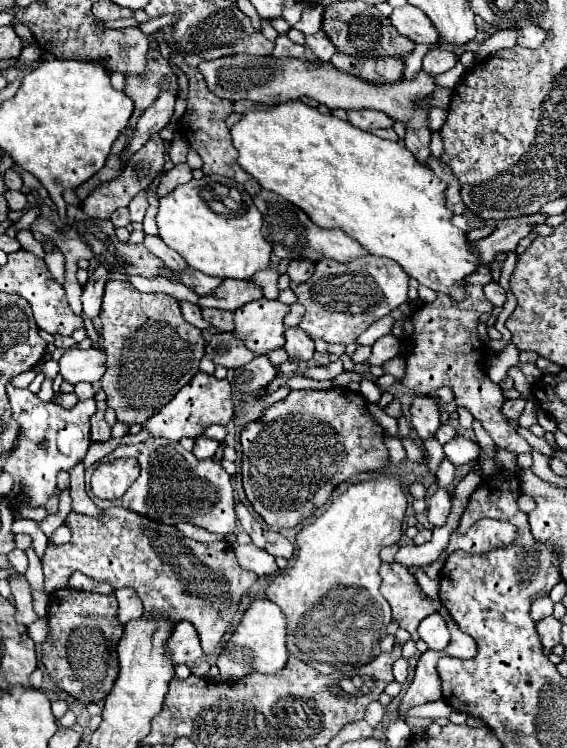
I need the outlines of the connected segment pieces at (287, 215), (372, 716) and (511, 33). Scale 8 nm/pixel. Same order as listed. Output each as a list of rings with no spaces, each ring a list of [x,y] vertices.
[[[262,189],[256,197],[252,197],[252,201],[264,217],[262,233],[264,233],[264,239],[272,245],[272,251],[276,257],[288,257],[288,259],[310,257],[310,259],[318,261],[324,255],[324,257],[332,257],[336,261],[350,261],[350,259],[366,255],[362,251],[362,247],[358,247],[358,243],[354,243],[354,239],[344,235],[344,231],[322,229],[322,227],[314,225],[304,211],[300,211],[296,205],[288,203],[286,199],[282,199],[280,195],[276,195],[272,191]]]
[[[374,701],[374,703],[370,703],[370,707],[366,709],[366,717],[364,717],[364,719],[366,719],[372,727],[378,727],[386,715],[388,715],[388,709],[382,707],[378,701]]]
[[[516,27],[498,31],[496,35],[492,35],[488,41],[484,41],[484,43],[478,47],[476,59],[486,57],[488,53],[496,53],[496,51],[500,51],[500,49],[510,49],[510,47],[514,47],[514,45],[516,45],[516,37],[518,37],[518,29],[516,29]]]

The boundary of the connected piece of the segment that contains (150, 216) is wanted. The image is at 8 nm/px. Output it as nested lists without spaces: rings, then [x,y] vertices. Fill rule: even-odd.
[[[160,175],[152,181],[150,193],[148,193],[148,203],[150,203],[150,207],[148,207],[146,217],[144,217],[144,223],[142,223],[142,225],[144,225],[144,233],[146,233],[146,235],[154,235],[154,231],[156,231],[156,211],[158,211],[158,199],[154,197],[154,193],[156,193],[158,183],[160,183]]]

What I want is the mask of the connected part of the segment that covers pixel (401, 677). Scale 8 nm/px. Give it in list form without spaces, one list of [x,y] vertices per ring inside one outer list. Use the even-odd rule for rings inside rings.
[[[403,657],[398,658],[393,664],[394,679],[403,684],[408,676],[408,661]]]

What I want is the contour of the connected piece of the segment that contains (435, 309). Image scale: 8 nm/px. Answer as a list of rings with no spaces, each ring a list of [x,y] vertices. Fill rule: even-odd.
[[[480,265],[476,273],[472,273],[466,281],[466,299],[462,303],[454,303],[448,295],[438,293],[436,301],[422,305],[414,311],[412,323],[414,333],[410,339],[410,349],[406,355],[408,367],[404,385],[420,395],[434,395],[440,387],[450,387],[454,393],[454,401],[458,407],[468,409],[474,419],[482,423],[482,427],[488,431],[488,435],[498,443],[498,447],[510,451],[510,453],[532,453],[532,447],[524,437],[518,435],[516,427],[508,423],[508,419],[502,415],[504,395],[500,385],[492,383],[488,373],[482,369],[484,359],[484,343],[478,339],[478,323],[486,319],[492,313],[492,303],[484,297],[484,285],[492,281],[492,273],[486,265]]]

